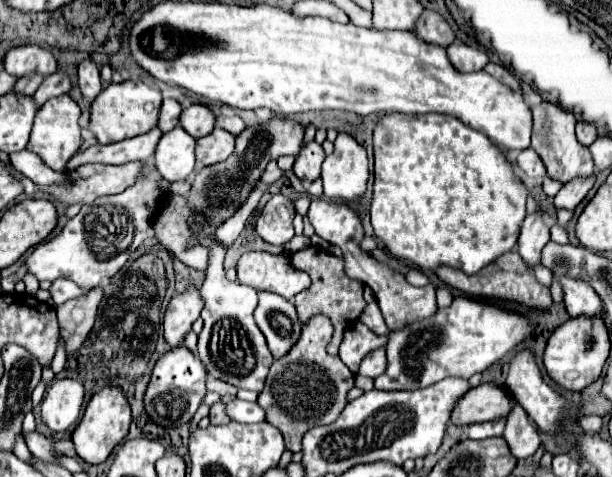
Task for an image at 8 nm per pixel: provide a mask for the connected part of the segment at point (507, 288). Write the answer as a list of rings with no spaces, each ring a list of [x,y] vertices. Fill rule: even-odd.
[[[508,251],[504,255],[500,255],[496,261],[492,261],[490,265],[486,265],[480,273],[476,275],[466,275],[464,271],[458,271],[458,269],[452,269],[452,267],[446,267],[446,265],[440,265],[436,269],[436,275],[452,289],[458,289],[466,295],[472,295],[472,297],[486,297],[486,299],[506,299],[506,301],[516,301],[516,303],[522,303],[522,305],[528,305],[528,307],[540,307],[540,309],[546,309],[550,307],[552,303],[552,297],[550,297],[550,289],[544,287],[536,277],[534,273],[528,269],[528,265],[524,263],[524,259],[516,253],[516,251]]]

